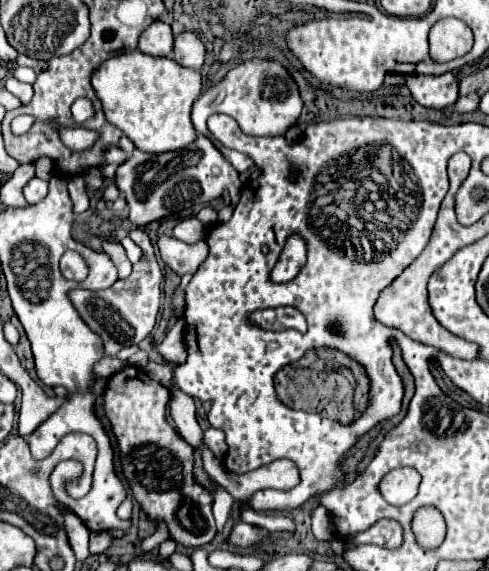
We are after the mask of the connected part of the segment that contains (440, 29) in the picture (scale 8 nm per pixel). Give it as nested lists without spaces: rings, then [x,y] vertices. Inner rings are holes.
[[[444,18],[430,30],[429,50],[432,59],[438,63],[450,62],[472,50],[472,30],[458,18]]]

